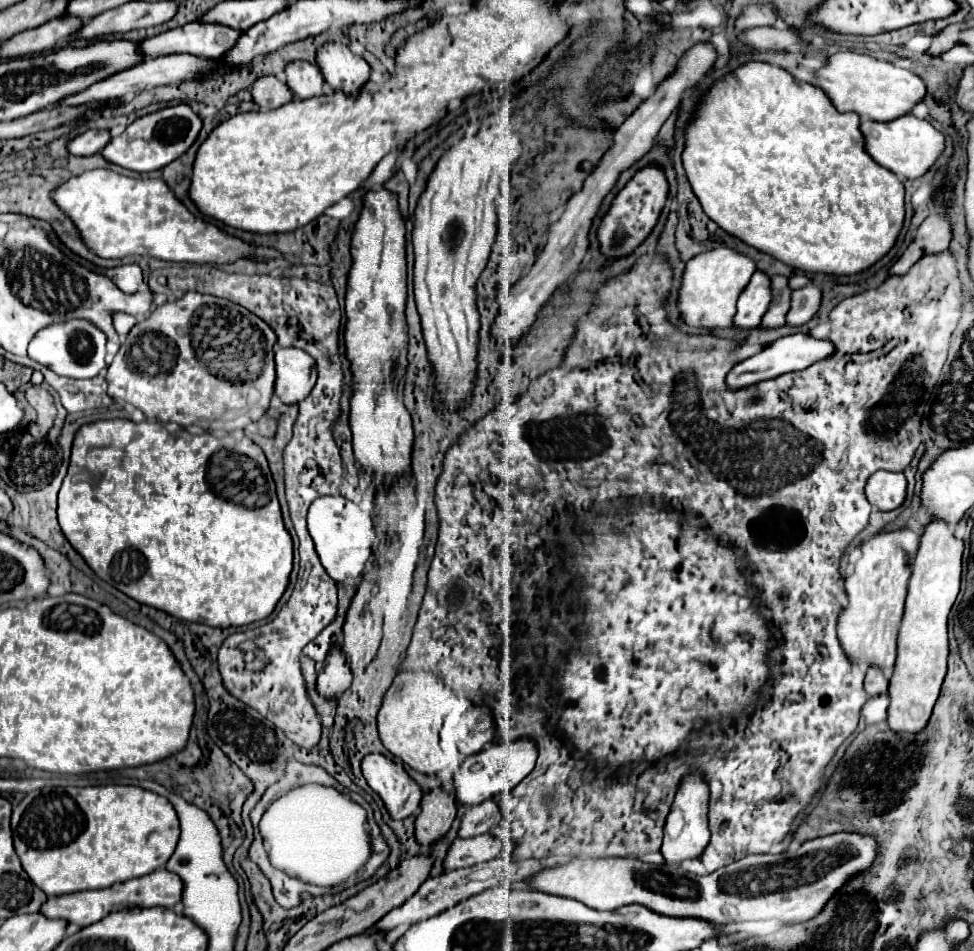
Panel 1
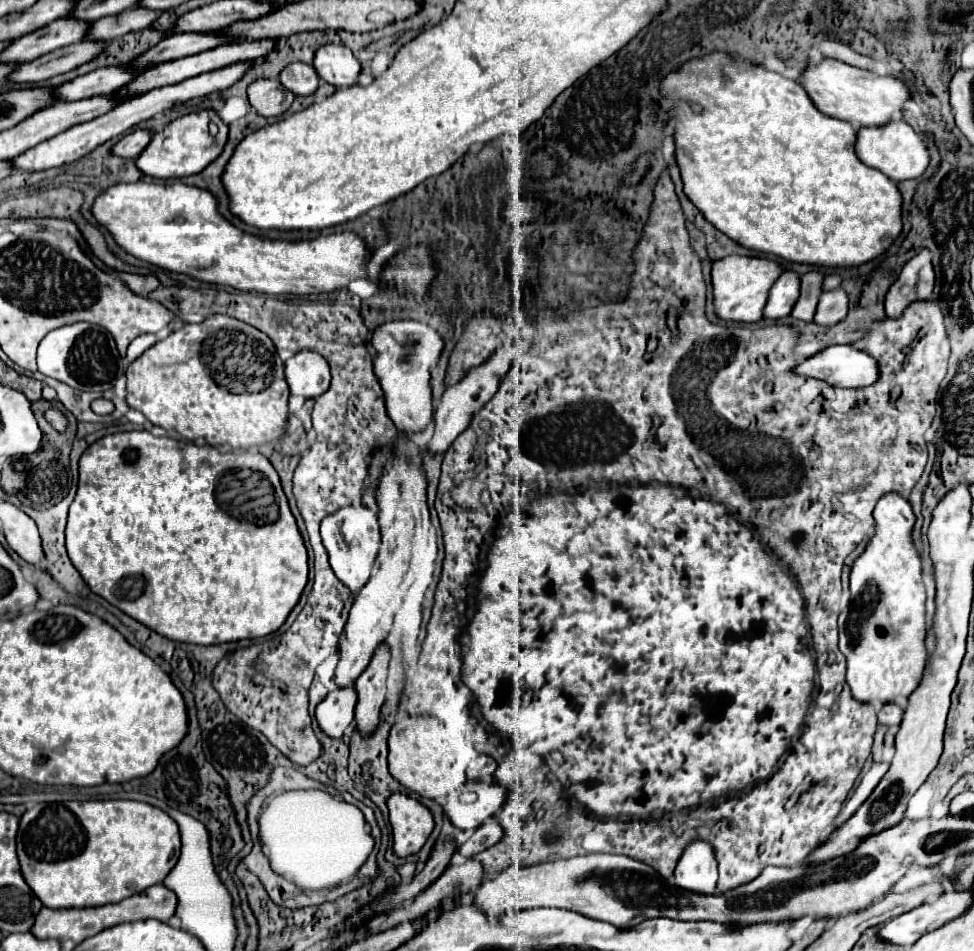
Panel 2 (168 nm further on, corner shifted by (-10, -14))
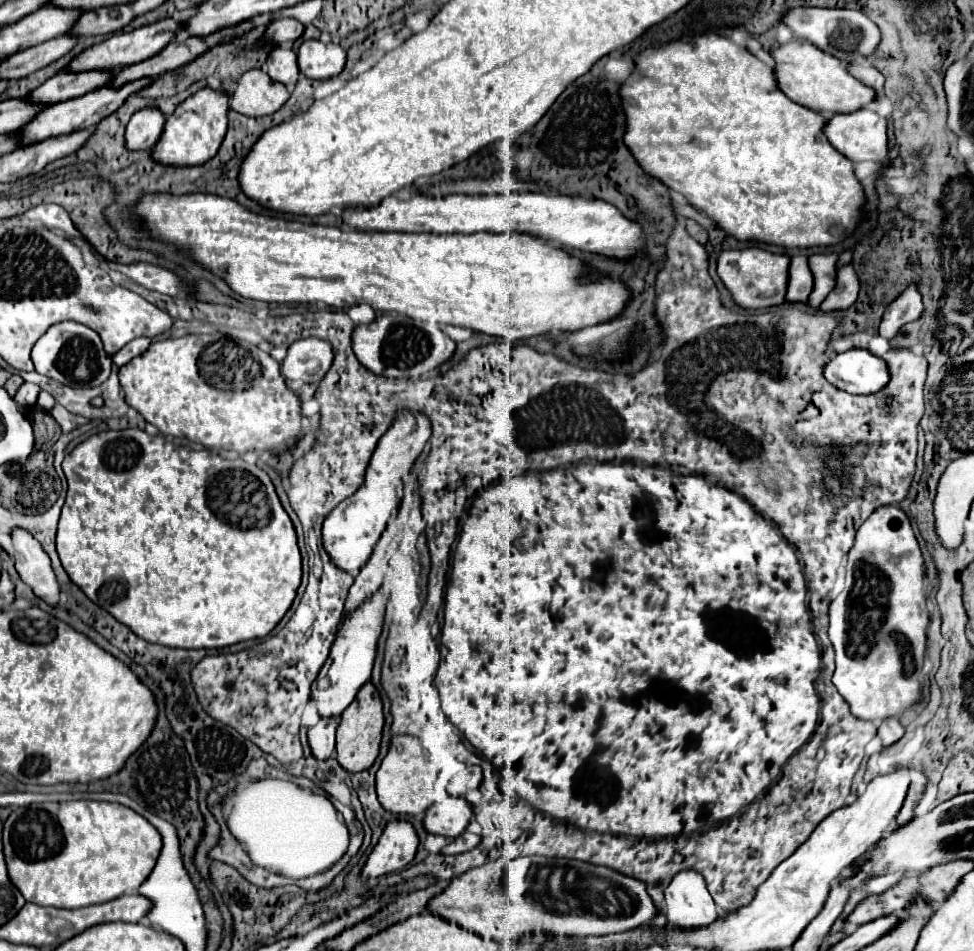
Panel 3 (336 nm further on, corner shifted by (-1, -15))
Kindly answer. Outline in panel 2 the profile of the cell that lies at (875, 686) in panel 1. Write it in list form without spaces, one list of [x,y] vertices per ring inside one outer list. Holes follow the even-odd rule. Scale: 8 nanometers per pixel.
[[[886,702],[878,712],[878,722],[886,724],[886,726],[892,726],[892,724],[898,726],[902,722],[902,714],[904,714],[904,710],[896,702]]]

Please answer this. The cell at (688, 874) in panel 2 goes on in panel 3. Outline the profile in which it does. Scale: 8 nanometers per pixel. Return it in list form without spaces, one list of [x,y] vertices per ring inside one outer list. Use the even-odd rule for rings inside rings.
[[[681,871],[665,889],[667,923],[673,929],[697,929],[713,923],[717,907],[705,887],[703,877],[697,871]]]

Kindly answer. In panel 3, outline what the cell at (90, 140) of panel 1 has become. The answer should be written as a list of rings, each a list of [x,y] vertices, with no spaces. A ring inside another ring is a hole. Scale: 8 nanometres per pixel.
[[[145,107],[139,109],[129,125],[127,125],[127,133],[125,133],[125,141],[127,141],[127,149],[151,149],[165,127],[165,117],[157,107]]]

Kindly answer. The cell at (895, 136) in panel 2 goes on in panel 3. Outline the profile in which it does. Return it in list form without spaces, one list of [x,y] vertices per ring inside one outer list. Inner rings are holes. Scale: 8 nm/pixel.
[[[868,105],[861,111],[853,111],[853,115],[833,115],[825,127],[825,137],[829,143],[847,159],[851,161],[873,161],[873,163],[885,163],[889,161],[889,149],[887,149],[887,121],[879,117],[875,111],[871,111]]]

